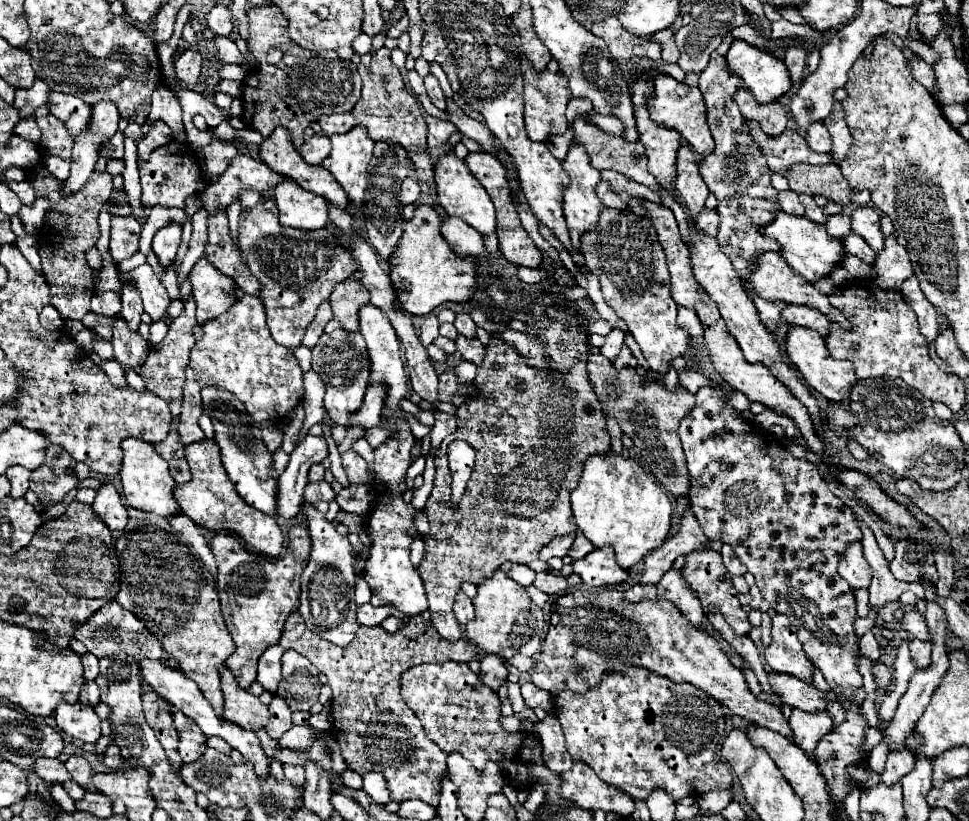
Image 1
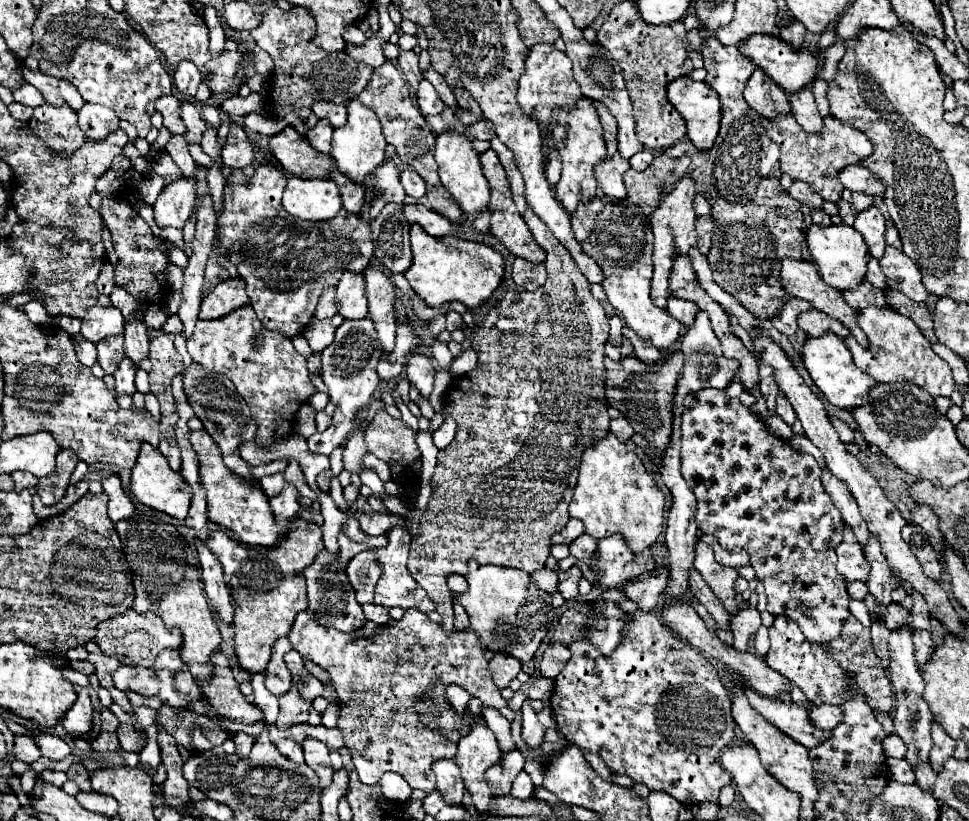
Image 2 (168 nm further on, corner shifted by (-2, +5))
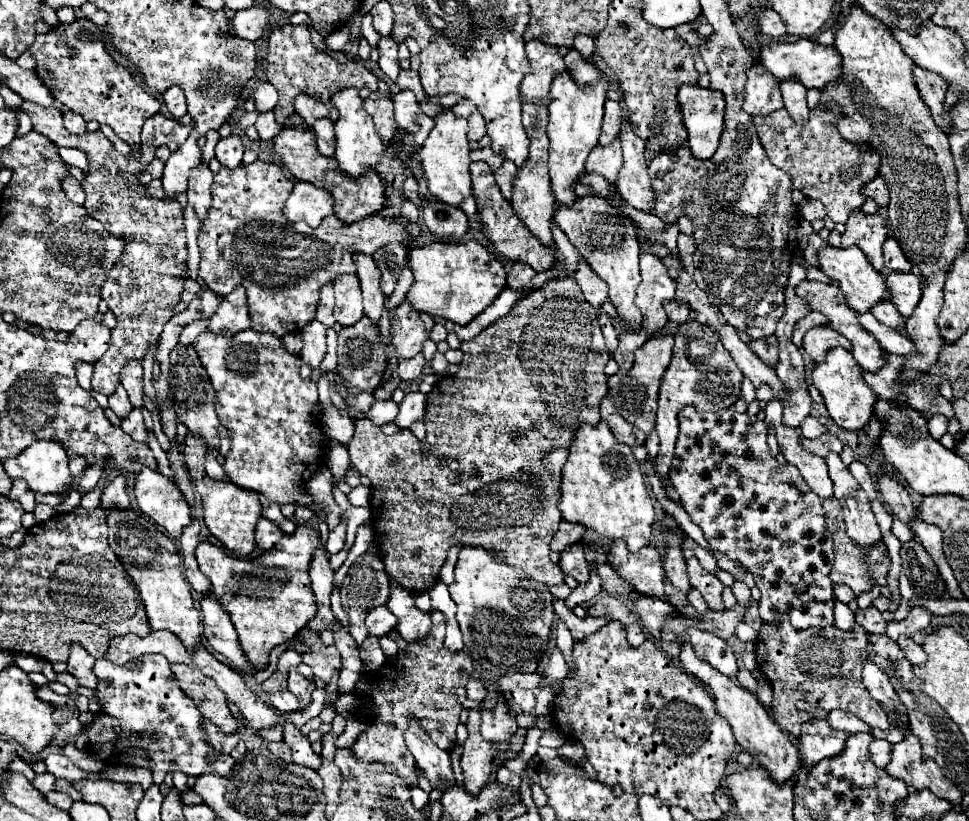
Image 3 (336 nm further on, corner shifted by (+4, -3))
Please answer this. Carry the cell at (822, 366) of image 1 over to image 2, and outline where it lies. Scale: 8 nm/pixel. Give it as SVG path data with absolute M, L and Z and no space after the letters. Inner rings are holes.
M827 332L825 336L821 338L807 338L805 346L803 346L803 362L805 362L805 368L807 372L811 374L815 386L823 392L823 396L837 408L843 408L843 410L855 410L863 404L867 404L869 400L869 392L871 388L877 384L871 376L867 376L865 372L861 372L855 364L853 364L853 358L851 358L851 352L849 348L845 346L845 342Z

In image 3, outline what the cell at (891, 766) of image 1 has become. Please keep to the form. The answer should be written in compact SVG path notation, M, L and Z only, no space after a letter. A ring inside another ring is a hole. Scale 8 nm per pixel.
M873 740L869 744L869 752L871 752L871 760L879 766L879 768L887 768L887 764L891 762L891 744L887 740Z

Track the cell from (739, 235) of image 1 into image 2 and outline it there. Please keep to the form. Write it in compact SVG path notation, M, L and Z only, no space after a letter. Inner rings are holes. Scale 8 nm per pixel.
M707 38L703 44L703 60L707 68L707 78L705 82L719 94L721 98L721 110L723 110L723 120L721 120L721 132L717 136L717 142L711 150L683 150L683 140L661 154L657 154L651 162L651 166L643 172L637 172L629 168L623 178L625 178L625 188L627 188L627 200L643 206L643 208L657 208L659 198L673 192L675 184L683 176L691 176L695 180L697 194L709 198L711 204L711 218L713 218L713 238L711 238L711 250L707 254L711 272L713 272L713 282L717 282L725 292L729 292L743 308L747 308L753 316L757 318L775 318L783 310L783 304L789 300L785 288L779 282L781 276L781 260L791 258L799 260L801 258L801 244L805 240L805 230L803 230L803 214L799 200L791 198L789 192L783 190L779 184L781 178L781 168L779 168L779 146L769 140L759 114L755 114L749 104L743 98L743 88L757 68L737 46L725 46L719 44L717 38Z

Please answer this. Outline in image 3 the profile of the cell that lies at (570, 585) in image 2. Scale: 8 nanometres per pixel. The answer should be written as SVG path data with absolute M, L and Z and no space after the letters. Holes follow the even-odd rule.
M593 568L591 580L589 580L587 584L577 584L577 588L571 590L569 598L565 600L565 606L567 606L569 610L573 610L577 604L585 604L585 602L593 600L597 594L601 594L601 578L597 576L597 572L595 572L595 568Z

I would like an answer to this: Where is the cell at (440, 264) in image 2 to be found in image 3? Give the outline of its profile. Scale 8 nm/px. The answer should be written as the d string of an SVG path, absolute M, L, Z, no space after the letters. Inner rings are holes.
M433 242L429 246L411 246L407 264L413 270L415 282L407 292L407 300L417 312L441 316L455 324L469 324L481 314L505 288L503 264L479 242L445 244Z

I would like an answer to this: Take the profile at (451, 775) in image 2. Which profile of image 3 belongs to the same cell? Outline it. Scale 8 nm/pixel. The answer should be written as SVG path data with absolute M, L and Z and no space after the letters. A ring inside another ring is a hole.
M417 722L409 724L409 730L405 732L405 742L407 742L411 754L415 756L417 766L421 768L425 778L431 782L433 790L445 792L445 790L453 788L455 778L453 778L453 770L451 770L449 752L437 748Z

